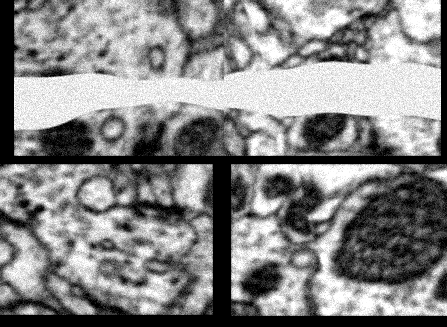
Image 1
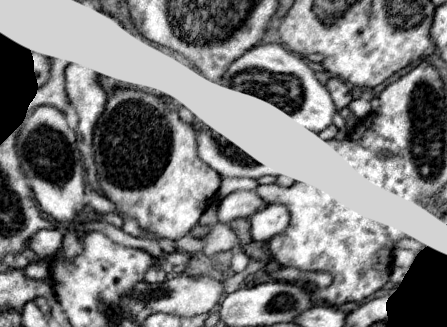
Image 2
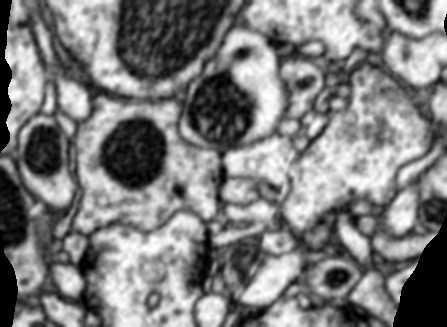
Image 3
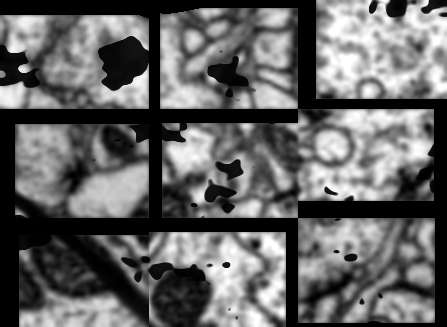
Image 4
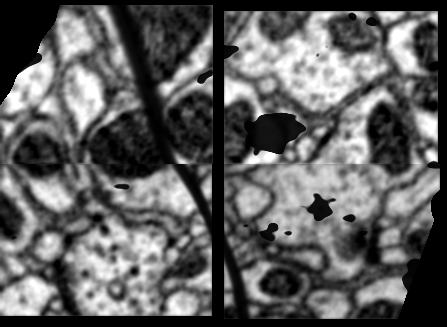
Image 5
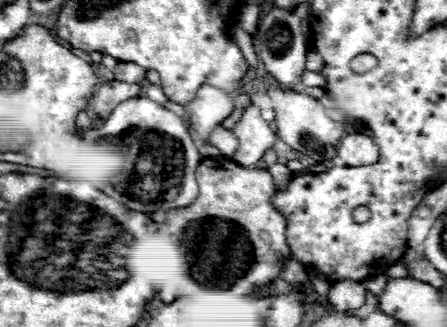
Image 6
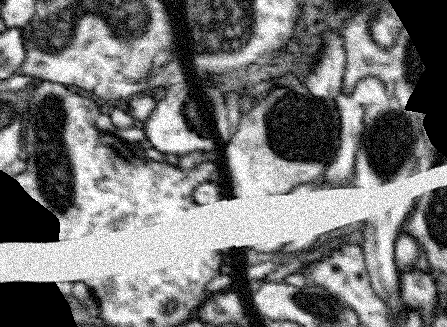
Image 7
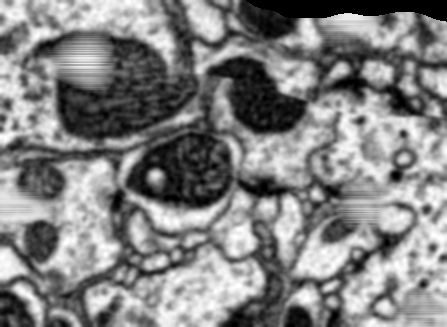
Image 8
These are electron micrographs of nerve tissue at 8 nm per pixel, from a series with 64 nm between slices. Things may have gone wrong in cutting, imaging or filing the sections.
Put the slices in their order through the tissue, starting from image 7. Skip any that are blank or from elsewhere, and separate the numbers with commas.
7, 2, 5, 6, 8, 3, 4, 1

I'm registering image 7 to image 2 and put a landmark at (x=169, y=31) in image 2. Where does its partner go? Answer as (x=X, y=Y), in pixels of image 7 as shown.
(x=254, y=45)

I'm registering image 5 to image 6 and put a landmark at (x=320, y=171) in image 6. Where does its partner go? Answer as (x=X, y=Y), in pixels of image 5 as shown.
(x=172, y=264)

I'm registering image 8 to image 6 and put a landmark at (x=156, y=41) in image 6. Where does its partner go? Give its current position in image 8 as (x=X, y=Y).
(x=179, y=299)

